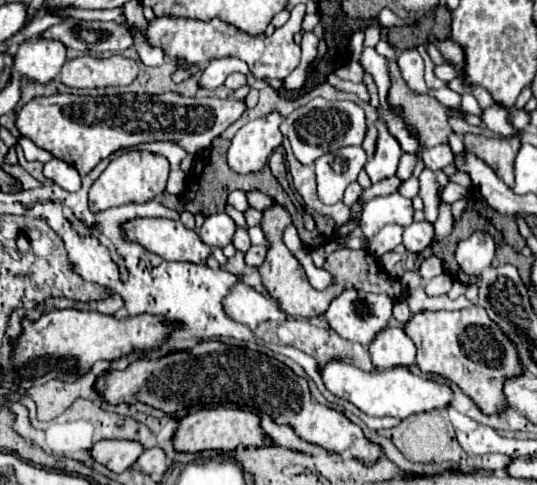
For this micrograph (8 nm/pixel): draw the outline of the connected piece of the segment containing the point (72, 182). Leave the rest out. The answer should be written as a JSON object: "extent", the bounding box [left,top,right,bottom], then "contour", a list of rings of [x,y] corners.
{"extent":[44,158,80,192],"contour":[[[52,158],[48,164],[44,164],[44,176],[68,192],[80,190],[80,174],[70,164],[58,158]]]}

